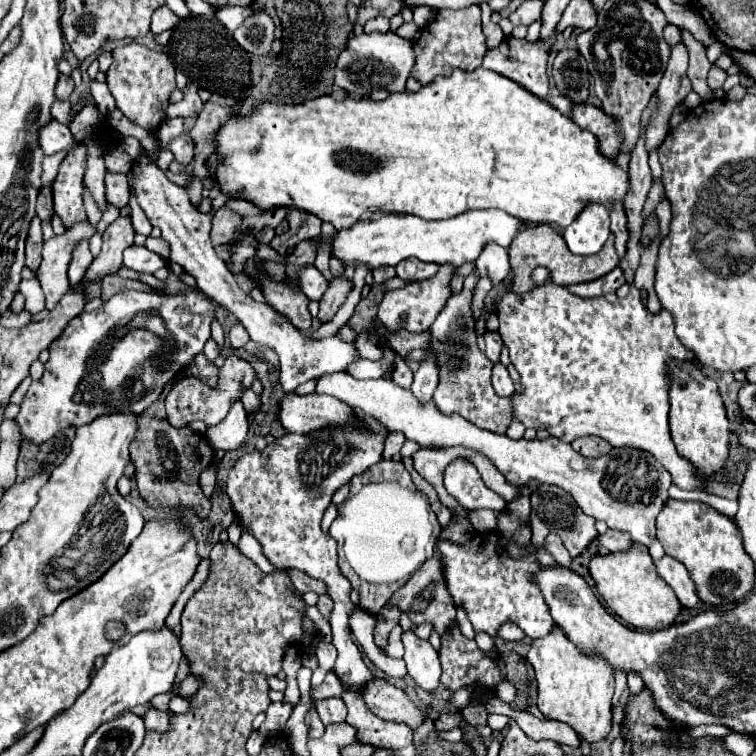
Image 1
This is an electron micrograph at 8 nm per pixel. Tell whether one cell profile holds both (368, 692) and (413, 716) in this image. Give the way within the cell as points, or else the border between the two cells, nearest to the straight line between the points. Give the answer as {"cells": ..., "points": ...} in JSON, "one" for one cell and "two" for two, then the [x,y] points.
{"cells":"one","points":[[373,700]]}

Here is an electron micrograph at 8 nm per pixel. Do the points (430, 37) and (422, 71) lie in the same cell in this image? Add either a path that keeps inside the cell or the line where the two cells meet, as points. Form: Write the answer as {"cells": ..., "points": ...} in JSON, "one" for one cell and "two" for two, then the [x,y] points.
{"cells":"one","points":[[424,59]]}

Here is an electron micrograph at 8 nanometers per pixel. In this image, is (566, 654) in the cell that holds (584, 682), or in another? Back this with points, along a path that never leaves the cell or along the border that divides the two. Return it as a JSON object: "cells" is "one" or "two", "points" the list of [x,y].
{"cells":"one","points":[[567,671]]}

